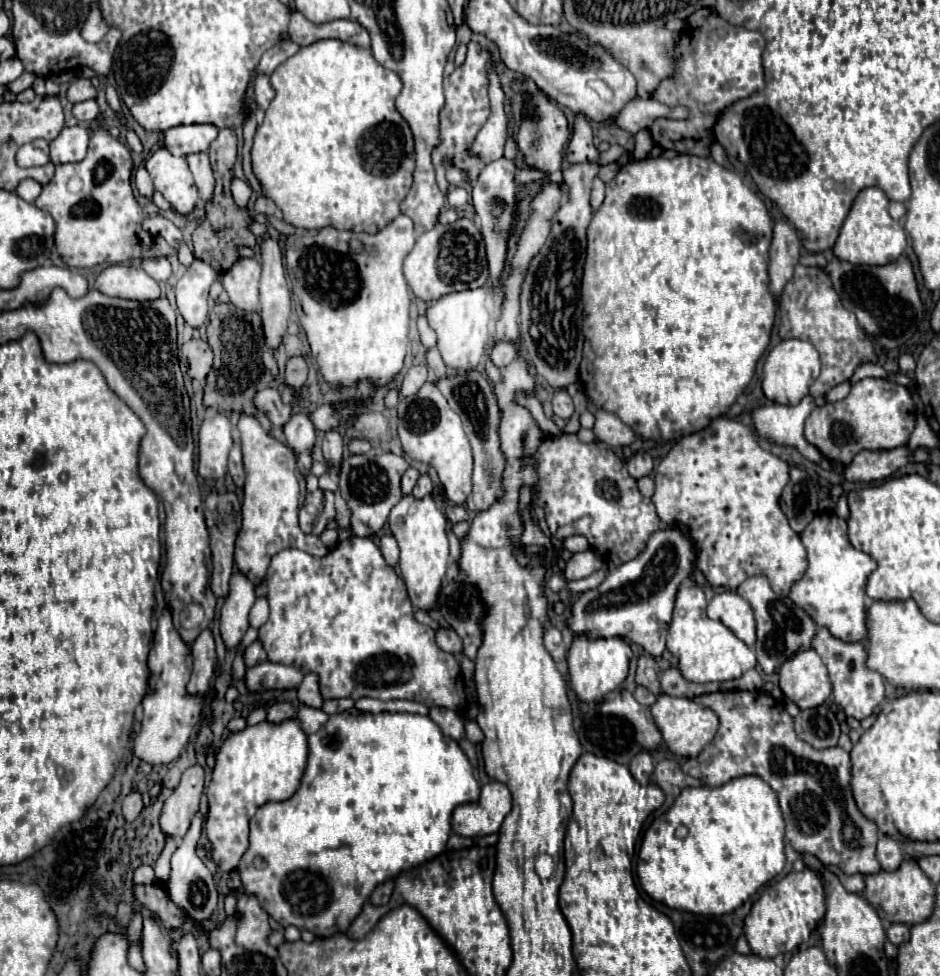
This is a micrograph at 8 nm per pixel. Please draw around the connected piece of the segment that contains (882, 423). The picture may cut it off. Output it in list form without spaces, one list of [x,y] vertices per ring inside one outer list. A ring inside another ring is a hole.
[[[866,378],[852,384],[848,398],[826,402],[810,412],[804,426],[804,438],[816,446],[824,458],[848,466],[860,450],[892,450],[908,444],[916,424],[916,408],[906,386],[896,382]]]

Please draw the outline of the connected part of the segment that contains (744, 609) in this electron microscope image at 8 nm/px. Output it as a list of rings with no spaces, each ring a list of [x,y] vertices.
[[[722,592],[710,600],[708,616],[728,626],[746,646],[754,648],[756,622],[754,622],[752,606],[748,600],[740,598],[736,592]]]

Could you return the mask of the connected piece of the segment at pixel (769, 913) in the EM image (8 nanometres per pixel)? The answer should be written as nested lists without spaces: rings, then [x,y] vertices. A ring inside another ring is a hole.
[[[804,868],[802,872],[790,872],[782,880],[766,886],[762,896],[754,902],[750,914],[744,920],[744,934],[752,948],[752,954],[762,958],[774,958],[776,954],[792,952],[800,944],[806,944],[812,930],[824,918],[824,886],[816,870]]]

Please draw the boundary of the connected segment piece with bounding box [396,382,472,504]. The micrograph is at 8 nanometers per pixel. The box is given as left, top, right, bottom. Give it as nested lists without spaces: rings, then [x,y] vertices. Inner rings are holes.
[[[426,382],[414,396],[402,398],[398,410],[398,436],[404,452],[414,460],[428,462],[444,486],[444,492],[452,504],[464,504],[472,492],[472,450],[464,434],[460,416],[450,408],[436,384]]]

